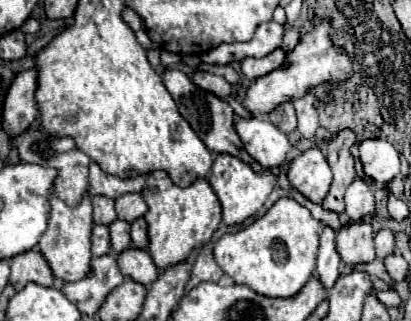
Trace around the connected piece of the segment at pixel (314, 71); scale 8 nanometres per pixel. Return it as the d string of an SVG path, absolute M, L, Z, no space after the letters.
M323 20L319 26L315 26L309 34L305 34L299 40L295 50L287 54L281 68L251 82L243 100L243 106L245 110L249 110L251 116L263 116L263 114L273 112L279 104L287 100L295 100L297 96L303 96L311 86L317 86L329 80L345 80L349 76L351 72L349 56L345 56L339 48L331 44L327 30L329 30L329 20Z

